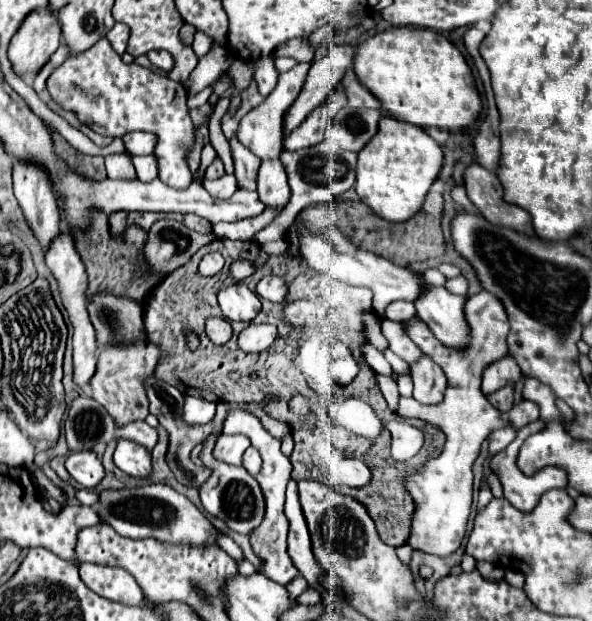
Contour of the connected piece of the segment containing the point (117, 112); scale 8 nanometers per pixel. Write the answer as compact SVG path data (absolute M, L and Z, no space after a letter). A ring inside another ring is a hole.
M103 37L89 51L69 57L51 73L47 85L47 91L55 103L59 103L65 111L75 113L79 123L85 123L103 137L123 137L131 131L147 131L157 135L155 159L159 167L159 179L175 189L191 183L187 153L195 137L195 129L185 103L187 89L181 83L137 63L125 65L113 51L111 43Z

